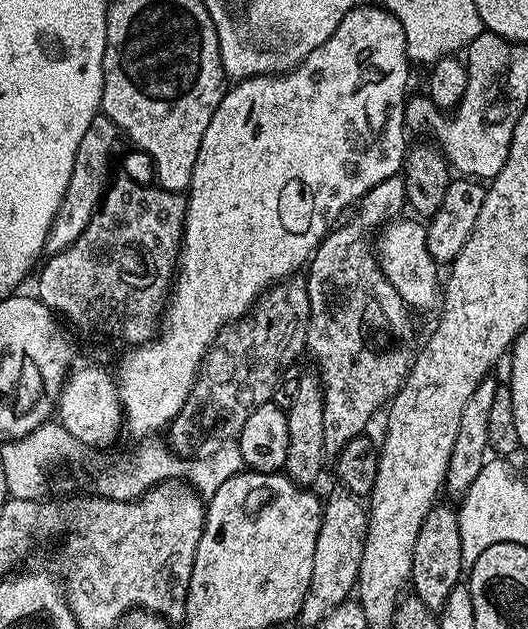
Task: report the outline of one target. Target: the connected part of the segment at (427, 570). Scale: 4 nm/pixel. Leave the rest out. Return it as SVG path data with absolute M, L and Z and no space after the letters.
M436 504L425 516L421 532L417 532L417 544L413 544L410 589L419 597L421 604L438 612L442 610L445 600L449 600L451 589L460 585L464 574L465 567L461 560L461 528L456 507Z

